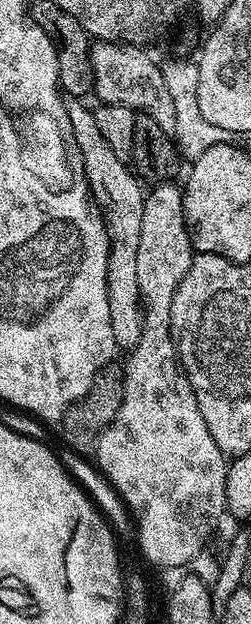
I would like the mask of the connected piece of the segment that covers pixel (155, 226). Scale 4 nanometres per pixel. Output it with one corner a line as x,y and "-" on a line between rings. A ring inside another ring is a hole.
156,182
147,189
142,206
142,234
138,238
138,286
142,297
142,307
144,310
144,329
142,338
127,353
128,360
123,361
124,366
124,389
122,390
122,406
118,406
118,414
106,426
106,430
100,436
96,444
94,453
94,464
99,469
101,475
112,484
113,490
116,491
121,499
124,500
125,506
131,512
131,517
135,523
135,543
140,543
140,552
156,568
169,568
175,570
184,565
191,565
196,559
199,552
205,551
208,535
212,532
212,527
220,520
220,515
225,515
226,509
226,474
228,473
228,460
224,452
214,442
210,430
206,426
206,418
198,410
196,396
192,392
190,382
184,376
184,370
180,367
180,358
176,354
176,343
172,337
172,323
170,322
170,306
174,303
174,294
186,278
186,270
190,270
194,249
192,247
192,234
188,231
188,223
184,217
184,194
181,185
176,182

